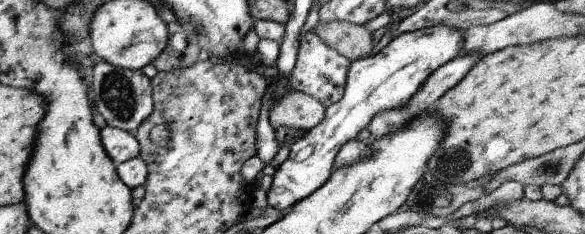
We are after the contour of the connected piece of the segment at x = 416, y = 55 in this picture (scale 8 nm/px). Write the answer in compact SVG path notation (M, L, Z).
M439 24L399 33L384 42L377 54L350 61L342 97L326 107L321 122L290 144L288 157L275 168L270 187L265 192L268 209L275 211L291 207L323 186L332 173L337 151L349 139L355 139L374 114L405 104L438 66L458 56L462 47L462 30Z

